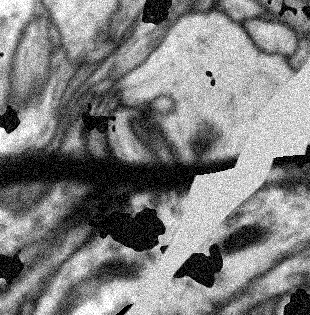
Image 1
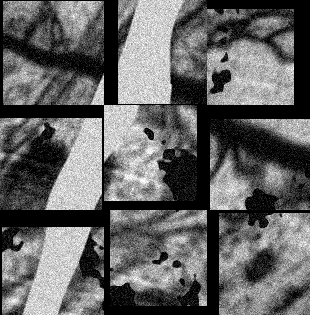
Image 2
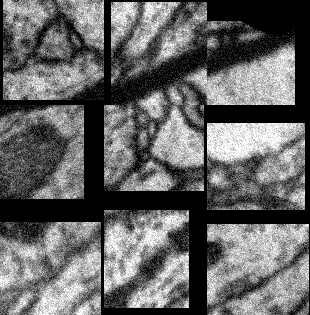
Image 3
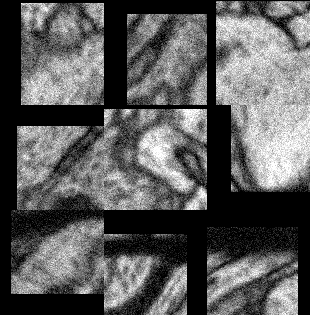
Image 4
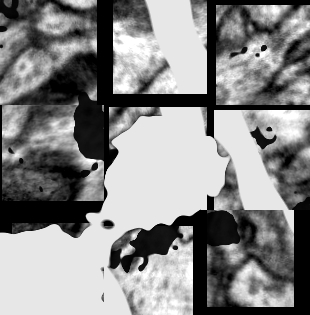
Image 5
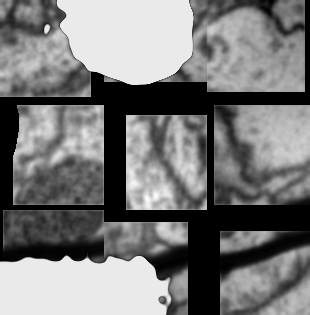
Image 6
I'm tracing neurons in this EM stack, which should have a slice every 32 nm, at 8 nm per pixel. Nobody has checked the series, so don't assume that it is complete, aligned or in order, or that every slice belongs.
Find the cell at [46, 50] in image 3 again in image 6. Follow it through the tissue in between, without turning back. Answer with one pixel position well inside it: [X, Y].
[30, 11]

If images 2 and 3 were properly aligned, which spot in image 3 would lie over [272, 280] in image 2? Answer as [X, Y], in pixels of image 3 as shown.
[227, 268]

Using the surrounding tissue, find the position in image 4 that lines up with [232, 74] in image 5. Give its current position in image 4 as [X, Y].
[67, 87]

